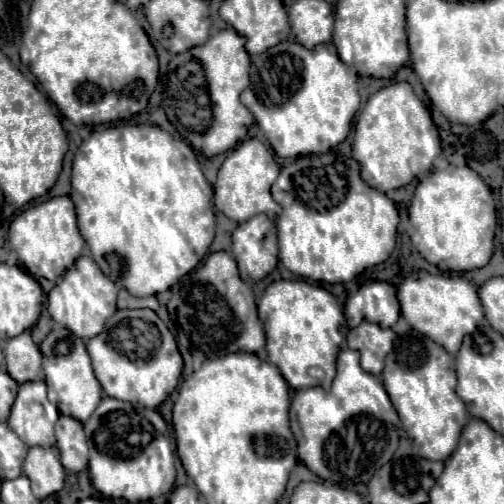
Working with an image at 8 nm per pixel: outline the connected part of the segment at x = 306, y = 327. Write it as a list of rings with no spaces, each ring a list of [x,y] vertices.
[[[278,280],[272,282],[260,302],[258,302],[258,316],[264,322],[266,328],[266,350],[268,350],[268,362],[272,362],[274,366],[278,366],[278,370],[282,372],[282,376],[286,378],[286,382],[294,388],[312,388],[312,386],[322,386],[328,388],[336,376],[336,356],[340,352],[340,344],[338,344],[338,336],[334,332],[340,332],[338,328],[346,322],[342,308],[338,304],[338,300],[322,286],[316,284],[308,284],[306,280]]]

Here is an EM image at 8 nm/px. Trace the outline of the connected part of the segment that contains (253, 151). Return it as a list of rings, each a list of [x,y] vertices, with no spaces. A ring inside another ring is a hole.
[[[250,138],[242,144],[238,144],[222,162],[220,170],[218,170],[218,180],[214,184],[214,206],[218,212],[226,214],[230,220],[242,222],[248,220],[250,216],[256,214],[266,214],[272,220],[278,216],[280,206],[274,202],[272,198],[272,184],[278,178],[280,166],[274,160],[274,154],[268,152],[266,144],[260,142],[258,138]],[[270,156],[270,160],[268,160]]]

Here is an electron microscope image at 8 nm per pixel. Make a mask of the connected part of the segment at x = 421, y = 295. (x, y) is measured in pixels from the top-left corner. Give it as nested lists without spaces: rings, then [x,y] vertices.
[[[418,270],[398,286],[398,300],[404,320],[416,332],[422,332],[436,344],[442,344],[442,348],[446,348],[450,354],[458,352],[462,338],[474,332],[484,318],[482,302],[478,300],[478,288],[460,276],[434,276],[430,272]]]

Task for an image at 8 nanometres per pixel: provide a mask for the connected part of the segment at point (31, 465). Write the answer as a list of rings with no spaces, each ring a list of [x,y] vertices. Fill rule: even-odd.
[[[30,448],[24,460],[24,474],[32,482],[34,496],[40,500],[60,492],[66,478],[66,470],[58,460],[56,448]]]

